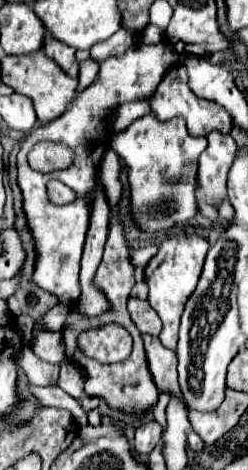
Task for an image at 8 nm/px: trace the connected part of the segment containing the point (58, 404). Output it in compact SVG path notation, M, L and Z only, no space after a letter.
M31 385L31 391L35 393L35 397L45 405L45 407L55 407L55 409L67 409L75 423L79 427L87 425L87 411L79 405L77 399L73 399L71 395L67 395L61 387L53 385L53 387L35 387Z

